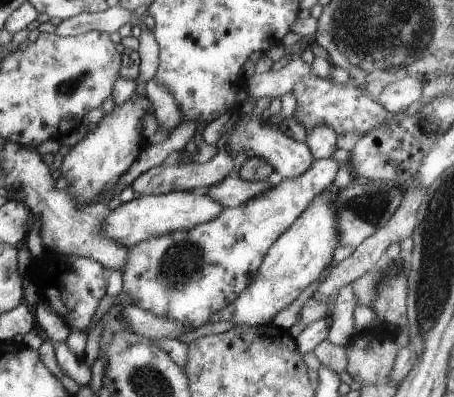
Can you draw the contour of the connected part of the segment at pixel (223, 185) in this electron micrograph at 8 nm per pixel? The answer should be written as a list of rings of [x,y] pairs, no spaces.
[[[278,173],[270,174],[264,181],[243,181],[238,176],[226,175],[216,184],[211,184],[208,188],[196,187],[191,191],[206,195],[217,202],[221,207],[237,207],[242,201],[264,192],[268,187],[275,185],[282,178]]]

